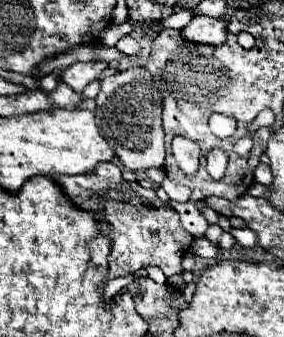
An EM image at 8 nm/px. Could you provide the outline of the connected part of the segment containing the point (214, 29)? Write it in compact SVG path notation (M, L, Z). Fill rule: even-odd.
M194 16L192 22L180 28L184 42L192 44L222 44L226 40L226 20L210 16Z

